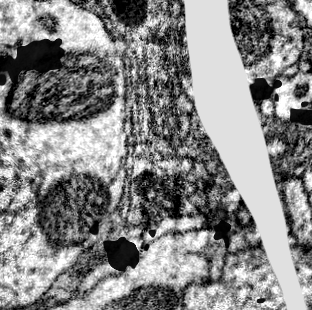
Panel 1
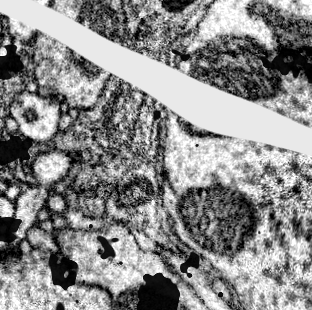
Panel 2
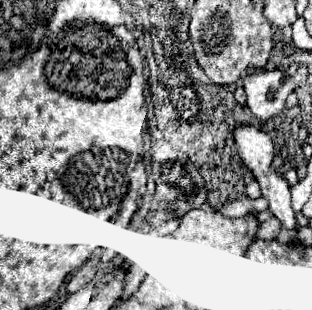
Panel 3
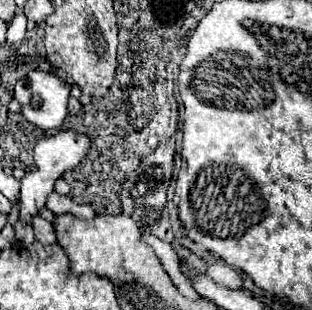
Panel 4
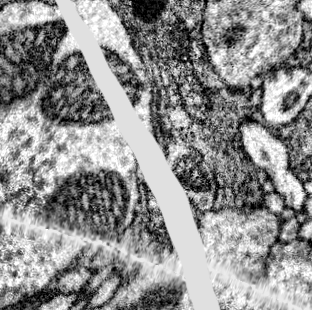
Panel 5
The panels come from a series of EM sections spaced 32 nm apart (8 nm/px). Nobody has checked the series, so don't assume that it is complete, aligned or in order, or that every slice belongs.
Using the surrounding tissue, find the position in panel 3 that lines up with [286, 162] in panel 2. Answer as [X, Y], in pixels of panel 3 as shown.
[27, 130]

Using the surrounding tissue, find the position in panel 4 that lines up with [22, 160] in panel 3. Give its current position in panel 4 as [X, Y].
[302, 182]

